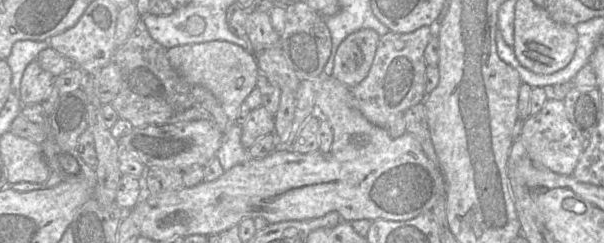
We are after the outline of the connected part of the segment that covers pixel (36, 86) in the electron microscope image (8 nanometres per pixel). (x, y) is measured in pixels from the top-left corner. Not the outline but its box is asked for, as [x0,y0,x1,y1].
[20,61,55,106]

